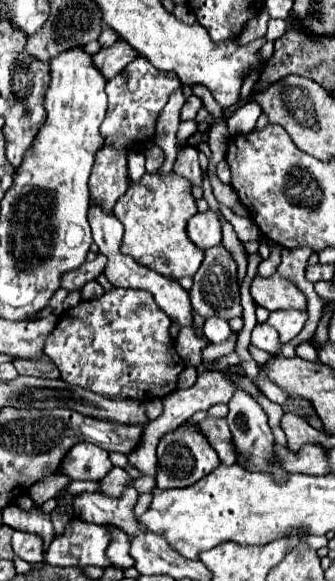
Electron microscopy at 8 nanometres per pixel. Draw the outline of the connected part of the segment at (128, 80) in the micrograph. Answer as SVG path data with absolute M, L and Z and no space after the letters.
M144 57L134 59L122 73L108 81L108 115L102 123L102 135L106 135L108 145L98 151L90 175L90 201L94 205L112 211L116 201L126 193L130 185L126 167L128 149L134 145L144 145L154 137L156 117L160 115L172 91L176 91L180 85L182 83L178 81L176 73L154 69L154 65L150 65L150 61L146 61Z

